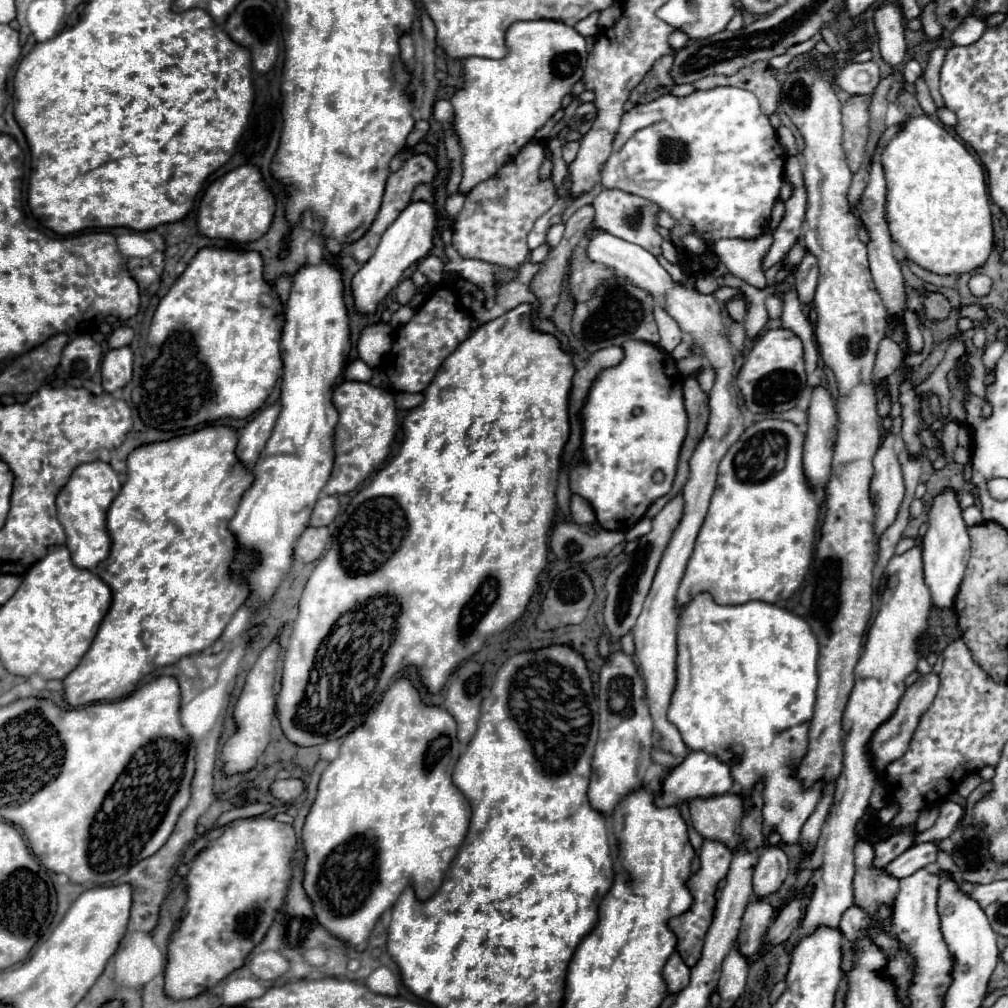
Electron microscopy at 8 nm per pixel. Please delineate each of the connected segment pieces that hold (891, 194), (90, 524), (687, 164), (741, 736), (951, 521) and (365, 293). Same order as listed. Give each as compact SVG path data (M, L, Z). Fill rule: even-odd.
M930 116L908 118L900 124L900 130L894 134L894 138L884 146L882 166L888 184L886 212L890 232L894 242L908 254L914 264L944 276L960 276L986 264L994 248L986 178L980 162L966 150L962 142L958 142L938 122L930 120Z
M106 462L82 464L70 476L66 488L58 494L58 522L66 532L66 546L72 554L72 562L84 570L96 570L100 562L110 556L110 534L106 530L106 510L120 492L118 474Z
M716 86L716 88L710 88L710 90L696 90L692 92L690 96L662 96L658 102L650 102L650 104L640 104L636 106L632 112L624 114L624 120L622 120L622 126L614 138L614 146L612 146L612 152L610 152L610 158L606 160L604 168L602 168L602 186L604 188L620 188L628 194L636 194L636 196L642 196L642 198L648 198L652 202L656 202L662 210L666 210L674 220L676 220L676 228L672 230L672 240L674 240L674 246L678 248L678 252L684 252L682 244L680 244L680 236L682 234L690 234L690 232L696 232L700 238L706 240L706 244L712 244L720 238L758 238L762 236L766 230L768 230L768 218L770 218L770 212L774 208L774 202L778 202L778 196L780 196L780 188L784 184L784 160L782 160L782 146L778 144L776 140L776 130L770 126L768 122L768 116L762 114L760 110L760 104L758 104L758 98L754 94L750 94L748 90L742 90L742 88L734 88L734 86ZM672 114L674 120L664 120L662 116ZM634 134L634 150L620 150ZM674 140L674 154L656 154L660 152L662 148L668 148L668 144L664 146L664 142L670 142Z
M700 592L696 594L680 612L680 622L678 622L678 660L676 660L676 688L674 688L674 694L672 694L672 702L670 702L670 708L668 708L668 718L672 724L678 726L680 734L682 734L682 740L686 742L688 748L692 750L704 750L704 752L710 752L710 754L716 754L720 760L732 760L736 754L742 754L740 756L740 762L734 764L732 768L732 778L742 786L742 794L748 796L752 786L758 782L758 778L764 778L764 808L762 808L762 814L764 814L764 834L768 836L770 830L774 828L778 834L782 834L782 840L786 844L794 844L800 840L800 828L802 824L808 820L808 816L814 812L820 796L822 796L822 786L816 784L812 786L810 790L804 790L798 782L796 776L790 776L790 766L800 762L800 758L804 756L806 752L806 734L804 738L796 738L794 736L782 736L784 730L790 730L790 728L796 728L800 726L802 722L810 720L812 718L812 712L814 712L814 704L816 704L816 686L818 686L818 672L816 672L816 662L818 662L818 640L814 638L808 622L800 616L796 616L794 612L786 610L786 608L780 608L776 604L766 604L766 602L748 602L748 604L742 604L742 606L718 606L712 596L708 592Z
M944 488L934 496L934 502L928 510L928 532L922 538L922 542L924 542L924 578L932 592L932 600L938 608L950 608L970 558L970 536L962 518L958 492L954 488Z
M426 200L412 202L402 210L402 214L388 226L388 230L382 234L382 240L374 252L374 256L362 266L360 272L352 278L352 296L358 312L372 314L380 300L386 298L386 294L400 282L402 272L412 266L414 262L428 256L432 250L436 232L436 214L434 208Z

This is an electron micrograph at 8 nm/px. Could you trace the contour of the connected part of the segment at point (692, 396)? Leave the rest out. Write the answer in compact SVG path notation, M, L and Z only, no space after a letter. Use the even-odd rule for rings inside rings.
M686 378L684 384L682 384L682 390L684 390L684 406L686 406L686 412L688 412L688 434L686 434L686 440L682 444L678 474L676 474L672 490L666 496L658 498L648 508L646 518L654 518L682 490L682 486L688 480L688 462L690 462L690 458L692 458L692 454L694 454L694 450L696 450L702 434L706 432L706 426L708 426L708 418L710 418L708 394L698 386L698 380L696 378Z

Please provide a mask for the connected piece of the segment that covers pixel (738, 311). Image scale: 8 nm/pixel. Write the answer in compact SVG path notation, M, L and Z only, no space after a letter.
M738 294L738 296L722 302L722 306L728 312L728 316L730 316L732 322L744 322L744 316L748 312L748 300L746 300L744 294Z

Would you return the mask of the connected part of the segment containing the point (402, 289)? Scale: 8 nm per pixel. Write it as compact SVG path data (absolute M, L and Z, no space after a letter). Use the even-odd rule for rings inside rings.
M406 278L396 286L396 298L400 304L408 304L414 294L416 294L416 286L414 286L412 278Z

